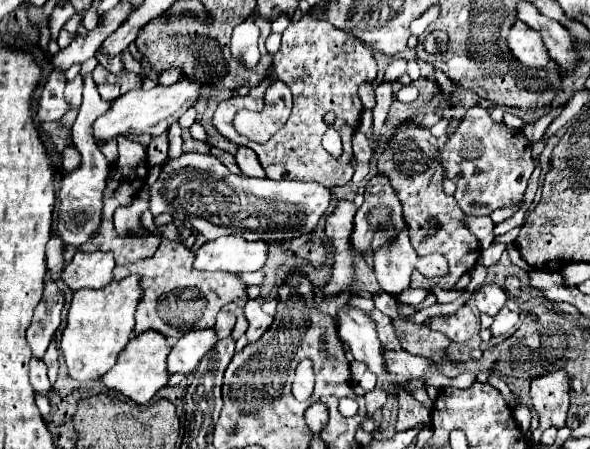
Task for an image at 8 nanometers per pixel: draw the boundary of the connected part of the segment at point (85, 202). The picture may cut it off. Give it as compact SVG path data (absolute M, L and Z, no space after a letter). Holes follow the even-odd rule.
M91 73L85 77L85 87L83 87L83 105L81 111L77 115L77 121L73 125L73 143L77 147L77 151L81 153L81 167L73 173L67 173L63 177L61 183L61 191L59 191L59 237L63 239L65 245L71 247L81 247L85 241L89 241L97 227L101 225L101 211L103 211L103 191L111 173L111 165L105 159L105 155L95 147L95 143L91 143L91 123L103 115L103 111L107 111L109 103L101 99L101 95L95 89L95 83L91 79ZM75 217L73 225L65 225L65 219Z

